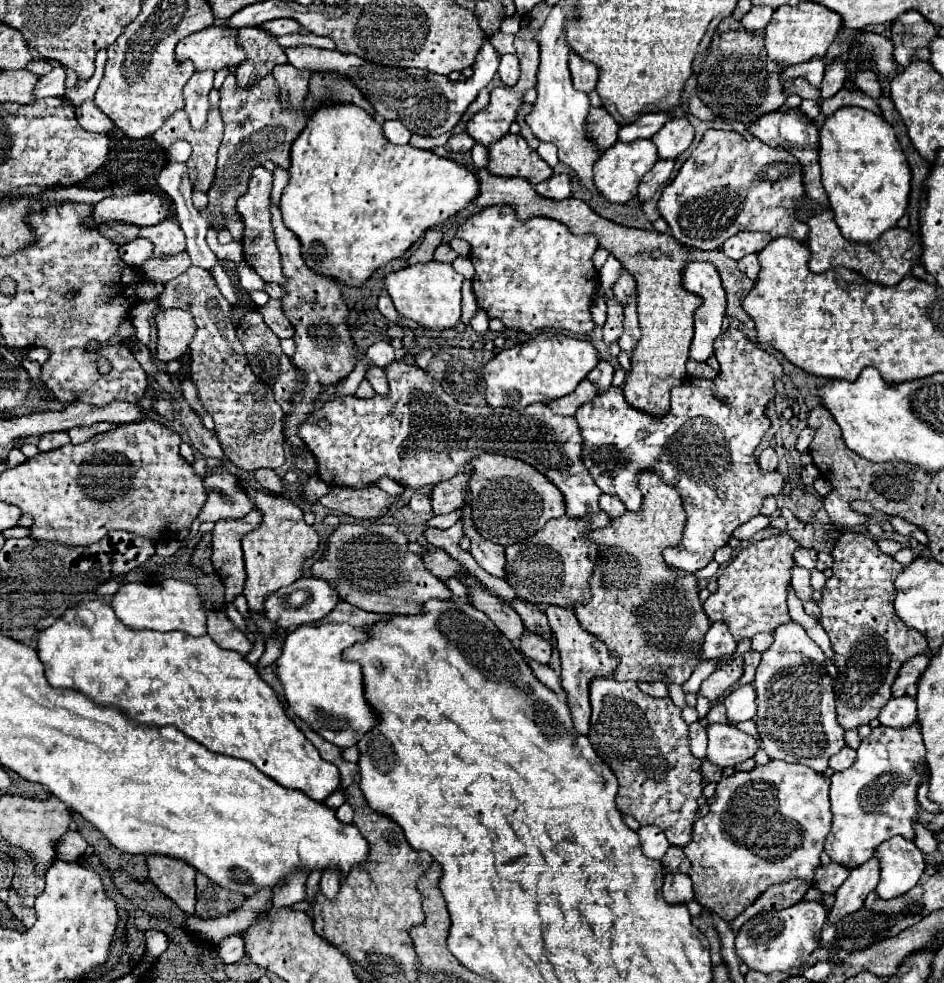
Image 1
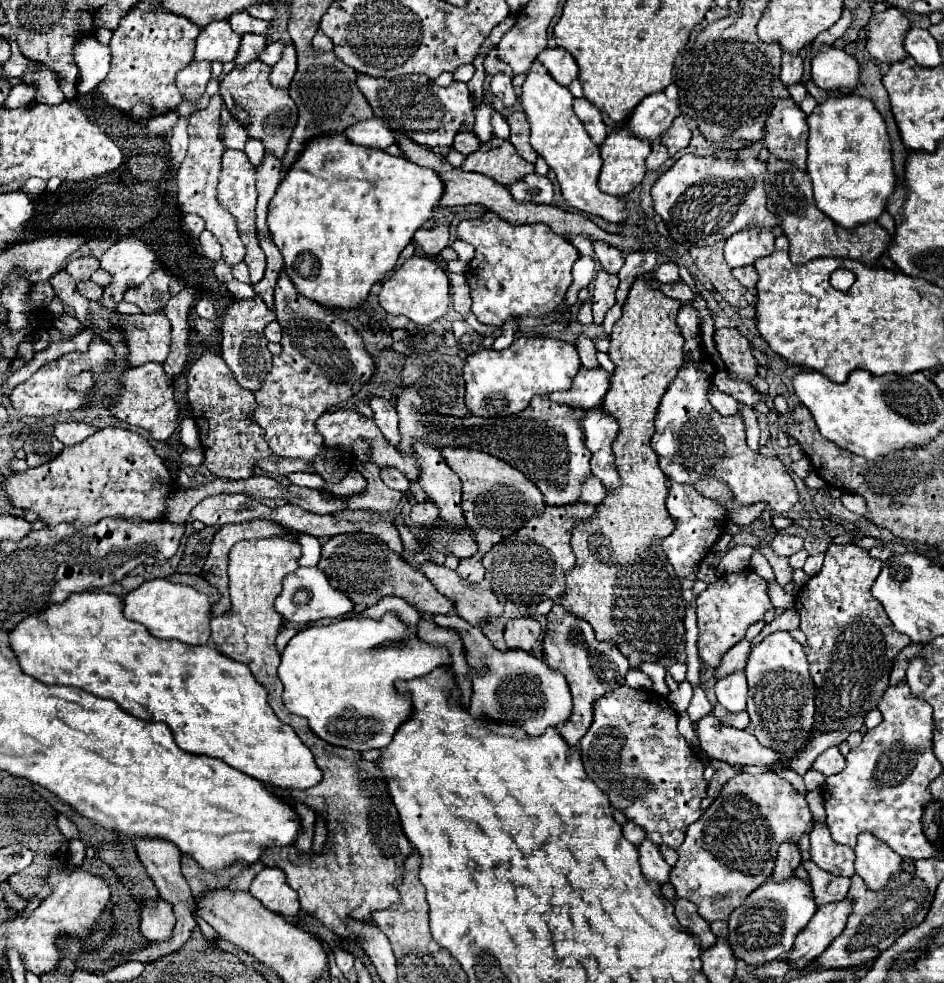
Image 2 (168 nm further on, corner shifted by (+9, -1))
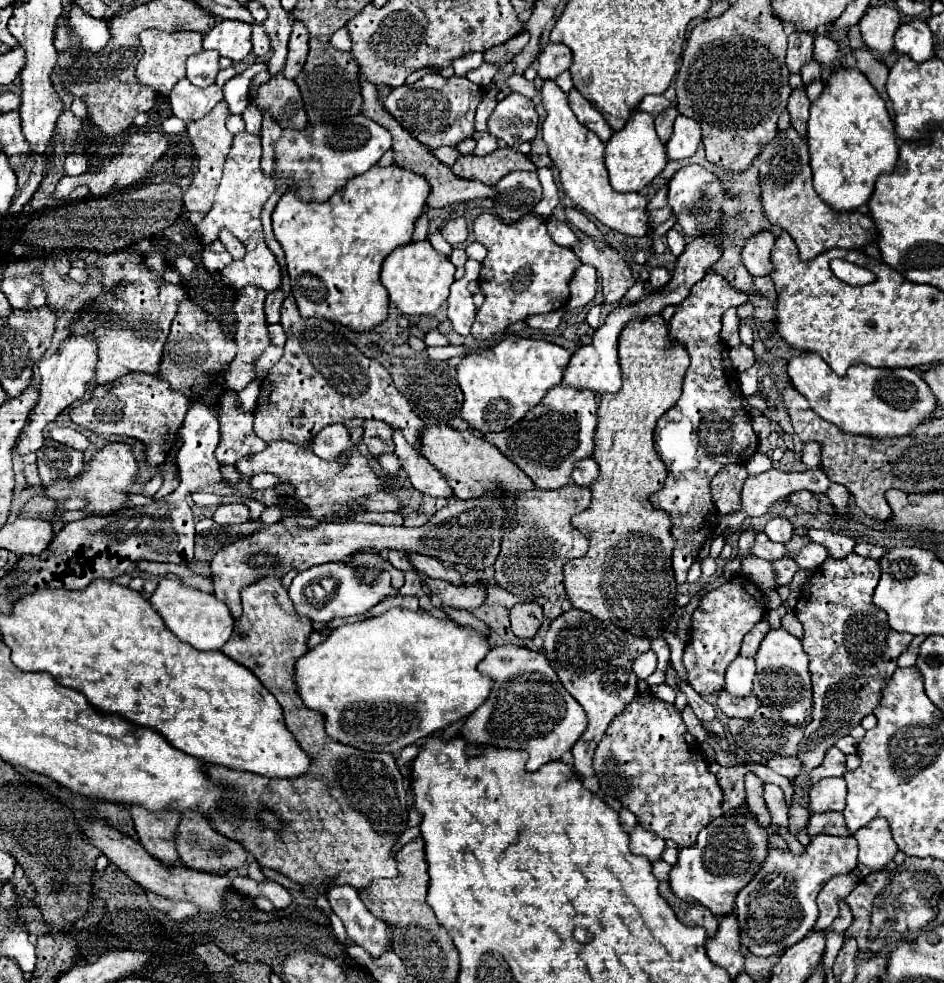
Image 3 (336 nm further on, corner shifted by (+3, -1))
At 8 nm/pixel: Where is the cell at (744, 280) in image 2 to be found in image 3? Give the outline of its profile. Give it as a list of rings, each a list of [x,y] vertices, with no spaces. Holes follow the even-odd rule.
[[[762,276],[762,278],[754,278],[754,284],[756,284],[756,288],[760,290],[760,294],[762,294],[764,298],[768,298],[768,300],[776,302],[778,294],[776,294],[776,290],[774,290],[774,282],[772,282],[772,278],[770,278],[770,276]]]

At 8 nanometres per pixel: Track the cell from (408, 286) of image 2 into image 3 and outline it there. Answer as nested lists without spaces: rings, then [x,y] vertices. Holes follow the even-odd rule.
[[[428,240],[410,242],[406,246],[390,252],[382,264],[382,284],[390,294],[390,300],[402,314],[434,314],[448,298],[450,286],[454,282],[454,264],[440,252],[432,248]]]

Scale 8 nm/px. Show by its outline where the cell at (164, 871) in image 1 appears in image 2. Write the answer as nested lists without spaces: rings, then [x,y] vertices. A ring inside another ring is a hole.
[[[138,838],[134,840],[134,846],[136,846],[136,852],[138,852],[138,858],[140,862],[144,864],[148,876],[154,880],[158,892],[160,892],[160,898],[170,902],[174,906],[174,914],[176,914],[176,926],[174,926],[174,932],[172,932],[172,938],[168,942],[162,942],[162,944],[148,944],[144,950],[136,952],[136,954],[130,954],[130,956],[122,956],[122,954],[116,954],[108,964],[110,966],[116,966],[116,964],[122,964],[126,960],[140,960],[140,962],[154,962],[158,960],[160,956],[166,956],[174,950],[178,950],[192,934],[192,930],[198,926],[196,924],[196,910],[194,910],[194,896],[192,896],[192,890],[188,886],[188,882],[184,880],[182,872],[180,872],[180,856],[182,852],[172,844],[172,842],[166,842],[166,840],[160,840],[160,838]]]

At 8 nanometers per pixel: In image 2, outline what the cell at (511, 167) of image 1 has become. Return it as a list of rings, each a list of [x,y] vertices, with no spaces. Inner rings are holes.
[[[492,138],[488,142],[482,142],[480,148],[464,160],[462,170],[480,172],[500,184],[510,186],[522,180],[526,174],[532,174],[534,164],[518,156],[512,142],[502,138]]]

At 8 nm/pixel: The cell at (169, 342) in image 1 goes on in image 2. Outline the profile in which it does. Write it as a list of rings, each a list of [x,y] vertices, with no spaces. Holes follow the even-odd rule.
[[[164,312],[154,314],[134,314],[134,316],[122,316],[112,314],[110,318],[116,326],[124,330],[124,336],[128,340],[130,366],[142,366],[146,362],[164,362],[170,344],[170,320]]]

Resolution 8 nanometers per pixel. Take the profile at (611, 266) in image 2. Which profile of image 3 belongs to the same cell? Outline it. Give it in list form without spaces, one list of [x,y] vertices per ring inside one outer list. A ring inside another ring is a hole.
[[[566,208],[566,218],[568,218],[568,222],[570,222],[570,226],[576,230],[576,232],[582,232],[582,234],[586,234],[586,236],[598,236],[600,240],[604,240],[604,236],[600,234],[600,230],[594,226],[594,222],[590,222],[588,218],[586,218],[586,214],[582,214],[580,210],[576,210],[576,208]]]

